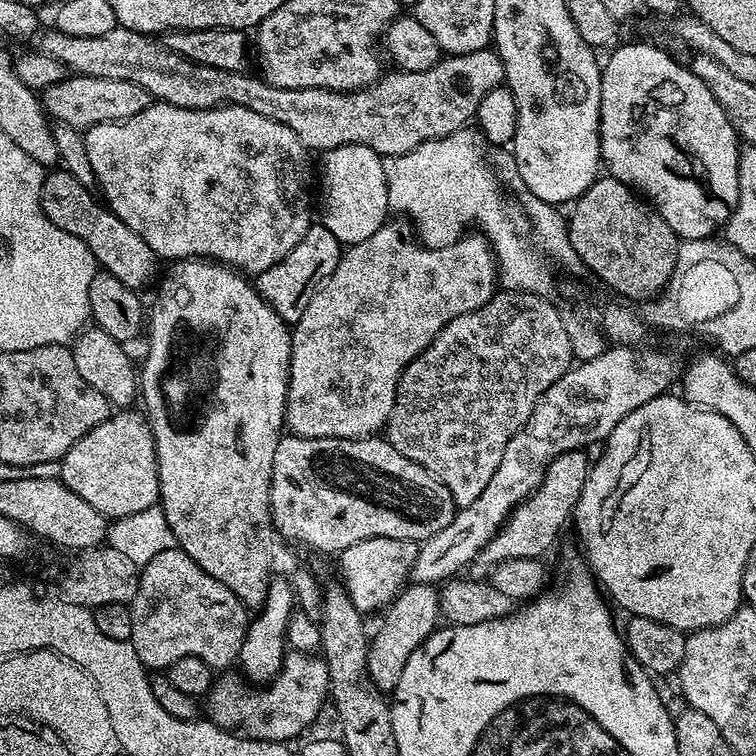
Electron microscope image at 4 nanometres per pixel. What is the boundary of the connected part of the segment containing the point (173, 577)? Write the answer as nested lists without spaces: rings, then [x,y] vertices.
[[[180,547],[166,549],[151,558],[150,562],[140,568],[138,594],[132,600],[132,621],[134,630],[130,643],[148,670],[167,670],[178,658],[200,658],[209,664],[213,670],[228,670],[237,663],[240,647],[244,641],[246,627],[246,609],[244,603],[218,578],[210,578],[194,558],[190,558]]]

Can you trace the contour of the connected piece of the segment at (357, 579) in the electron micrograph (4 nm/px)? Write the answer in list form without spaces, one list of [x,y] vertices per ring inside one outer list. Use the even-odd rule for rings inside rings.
[[[370,538],[354,542],[346,550],[338,553],[340,576],[344,588],[348,591],[350,602],[362,614],[379,613],[388,607],[392,600],[409,583],[418,547],[415,540],[398,538]]]

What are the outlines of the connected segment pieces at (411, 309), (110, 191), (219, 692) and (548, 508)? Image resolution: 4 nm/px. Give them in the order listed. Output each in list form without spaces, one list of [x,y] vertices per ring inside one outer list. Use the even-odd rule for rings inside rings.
[[[386,222],[366,242],[349,244],[341,251],[338,266],[323,284],[317,288],[316,293],[310,298],[310,306],[306,306],[306,314],[291,329],[292,333],[292,357],[288,363],[288,406],[286,409],[286,428],[293,436],[305,436],[306,438],[362,438],[363,436],[377,435],[387,425],[390,414],[394,410],[394,398],[396,397],[396,387],[400,381],[400,375],[404,372],[404,367],[430,342],[441,330],[454,318],[466,314],[470,310],[478,310],[486,306],[489,298],[496,295],[498,291],[498,273],[496,271],[496,255],[492,253],[492,246],[488,239],[482,234],[465,234],[459,240],[454,241],[445,248],[425,248],[419,239],[414,238],[414,228],[411,223],[392,224]]]
[[[152,102],[146,110],[142,110],[142,114],[134,114],[134,118],[106,122],[87,129],[84,141],[86,154],[90,157],[90,167],[94,170],[96,188],[104,191],[103,203],[165,261],[193,258],[214,260],[239,270],[245,277],[255,278],[261,272],[270,270],[270,266],[282,262],[282,258],[286,258],[286,254],[290,254],[290,250],[294,250],[294,246],[302,242],[302,234],[306,234],[308,227],[314,223],[314,164],[312,168],[308,161],[310,149],[300,141],[298,134],[294,134],[294,130],[290,130],[290,126],[274,122],[266,118],[266,114],[246,110],[246,106],[221,104],[219,108],[190,110],[173,104]]]
[[[289,651],[276,675],[261,687],[252,690],[239,675],[220,674],[215,677],[204,700],[207,719],[228,731],[240,731],[254,740],[287,743],[300,735],[318,716],[323,704],[327,703],[328,664],[319,655]]]
[[[567,452],[554,460],[540,485],[508,515],[508,521],[498,530],[498,534],[482,551],[476,555],[470,565],[473,577],[484,578],[502,562],[510,558],[540,558],[556,544],[564,523],[573,519],[576,503],[584,489],[584,483],[590,471],[589,453]]]

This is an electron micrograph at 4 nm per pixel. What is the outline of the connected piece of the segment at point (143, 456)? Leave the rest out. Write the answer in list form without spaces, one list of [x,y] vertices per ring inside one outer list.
[[[116,410],[90,430],[58,462],[58,479],[78,498],[109,518],[119,518],[154,507],[160,498],[154,434],[147,415],[137,410]]]

